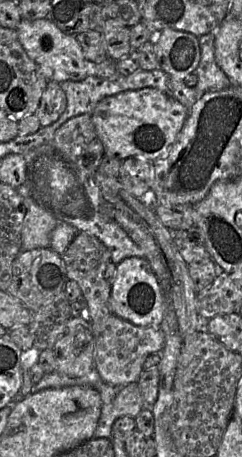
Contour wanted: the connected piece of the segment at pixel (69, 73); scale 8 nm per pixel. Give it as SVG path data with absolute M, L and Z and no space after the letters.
M48 18L33 21L22 19L16 32L25 52L48 81L61 83L64 81L81 81L91 75L97 77L118 75L114 63L94 64L87 60L75 35L63 33Z

